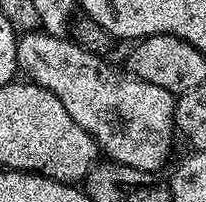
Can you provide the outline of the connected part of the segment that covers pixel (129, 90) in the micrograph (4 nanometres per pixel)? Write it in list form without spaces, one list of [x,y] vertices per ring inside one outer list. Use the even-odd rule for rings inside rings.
[[[26,32],[18,39],[18,69],[27,70],[29,81],[52,92],[68,108],[68,116],[84,128],[97,142],[99,151],[109,161],[119,162],[128,168],[137,170],[161,171],[161,166],[170,158],[170,145],[176,139],[174,124],[175,95],[164,88],[156,88],[156,84],[148,84],[144,80],[121,74],[113,70],[105,57],[98,57],[86,51],[69,37],[57,38],[45,32]]]

